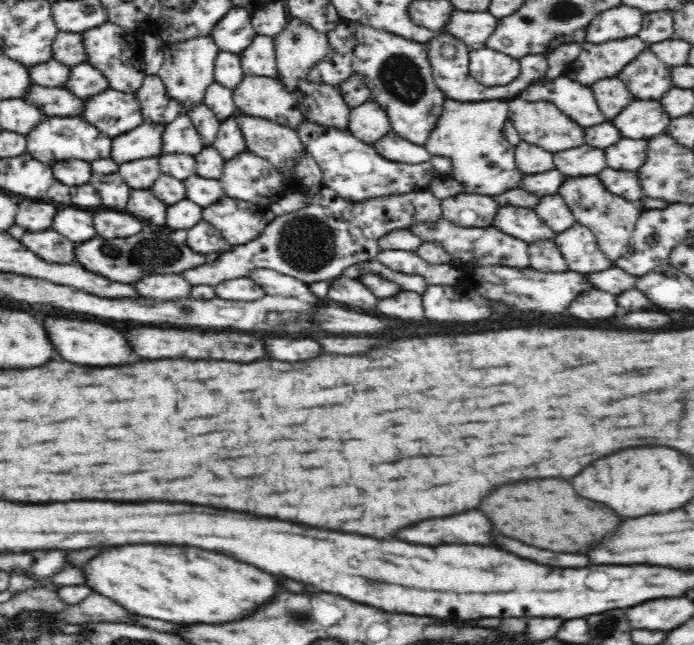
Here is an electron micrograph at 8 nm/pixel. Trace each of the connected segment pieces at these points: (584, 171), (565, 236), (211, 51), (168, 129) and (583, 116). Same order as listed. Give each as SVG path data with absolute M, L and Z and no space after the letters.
M588 144L553 153L554 167L567 177L594 176L607 167L604 150Z
M576 223L572 228L553 238L568 263L568 270L582 274L600 272L612 268L612 261L599 249L594 233Z
M202 36L182 43L166 43L163 49L165 63L158 75L166 87L167 96L182 103L183 108L193 107L203 102L210 84L214 82L214 65L219 52L212 36Z
M186 114L178 115L165 125L162 134L162 153L186 153L196 156L204 148L204 139Z
M563 74L548 82L546 79L531 82L525 88L523 97L530 102L554 103L554 106L565 115L568 114L580 126L594 126L606 120L596 104L592 90L584 84L566 78Z

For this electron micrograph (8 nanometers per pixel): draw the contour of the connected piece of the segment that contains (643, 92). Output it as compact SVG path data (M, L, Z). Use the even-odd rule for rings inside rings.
M649 48L626 64L626 68L618 72L618 78L628 86L628 91L636 99L660 100L672 88L670 67L662 64Z

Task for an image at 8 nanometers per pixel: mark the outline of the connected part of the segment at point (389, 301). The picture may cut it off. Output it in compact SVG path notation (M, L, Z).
M404 290L396 296L389 296L386 300L378 302L378 312L390 316L390 318L402 318L402 320L424 320L424 308L422 308L422 296L418 292Z

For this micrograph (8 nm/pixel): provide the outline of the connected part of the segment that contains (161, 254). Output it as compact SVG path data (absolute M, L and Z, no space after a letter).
M140 232L128 238L92 238L76 246L74 256L86 270L124 284L136 282L146 274L180 274L188 268L204 264L206 258L216 257L194 252L188 246L170 240L166 232L158 232L158 234Z

